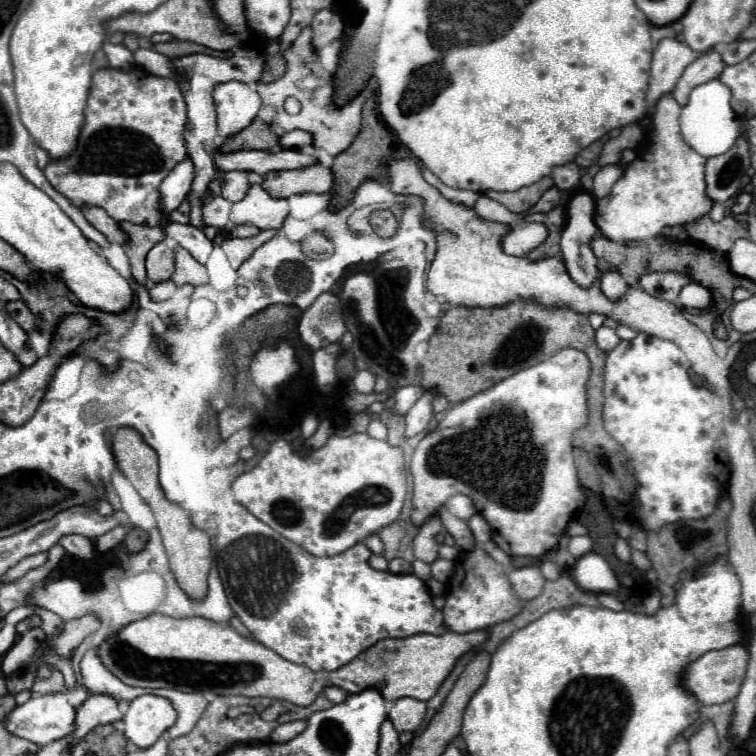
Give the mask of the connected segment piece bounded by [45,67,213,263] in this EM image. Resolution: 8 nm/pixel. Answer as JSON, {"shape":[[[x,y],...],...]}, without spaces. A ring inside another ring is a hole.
{"shape":[[[99,69],[93,73],[93,85],[85,107],[85,125],[81,127],[77,149],[63,159],[49,161],[45,177],[59,193],[71,199],[73,205],[97,205],[115,221],[161,227],[167,239],[173,239],[197,261],[205,263],[213,243],[205,237],[203,229],[169,221],[159,201],[161,181],[187,157],[183,137],[185,123],[187,105],[175,79],[155,77],[147,71]],[[91,141],[103,141],[103,155],[101,143]]]}

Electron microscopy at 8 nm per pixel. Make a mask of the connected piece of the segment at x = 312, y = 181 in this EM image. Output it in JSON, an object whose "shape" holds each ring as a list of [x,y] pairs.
{"shape":[[[313,163],[293,171],[271,171],[265,175],[263,189],[273,197],[291,197],[299,193],[329,193],[333,189],[333,173],[321,163]]]}

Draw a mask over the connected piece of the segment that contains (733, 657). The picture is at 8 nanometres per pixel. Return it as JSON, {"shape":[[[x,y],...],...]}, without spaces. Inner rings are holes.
{"shape":[[[731,645],[727,649],[719,649],[719,651],[709,651],[703,657],[699,657],[697,661],[693,661],[687,671],[685,671],[685,679],[683,679],[683,687],[691,693],[695,693],[695,697],[703,703],[703,705],[711,705],[711,703],[725,703],[737,697],[739,687],[743,683],[745,677],[745,667],[749,663],[749,651],[745,645]]]}

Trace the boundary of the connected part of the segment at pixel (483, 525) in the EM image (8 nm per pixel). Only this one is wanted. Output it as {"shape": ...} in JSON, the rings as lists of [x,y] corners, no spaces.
{"shape":[[[475,513],[475,515],[467,521],[467,525],[469,525],[469,529],[471,529],[477,545],[485,545],[487,541],[491,541],[491,529],[489,529],[487,521],[485,521],[479,513]]]}

